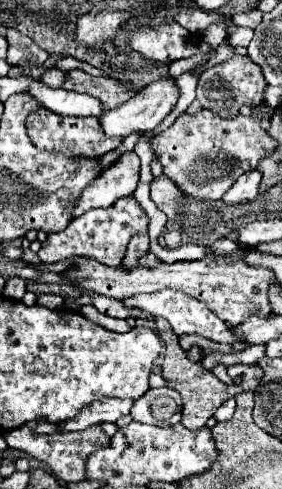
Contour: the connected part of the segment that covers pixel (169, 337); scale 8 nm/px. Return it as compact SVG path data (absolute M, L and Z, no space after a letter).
M160 318L160 320L156 320L156 330L158 330L158 336L160 336L160 338L162 338L162 342L164 342L164 366L162 366L162 378L164 378L164 380L168 382L168 386L170 386L170 388L174 388L174 390L176 390L176 392L178 392L178 394L182 396L182 400L184 400L184 410L182 410L182 424L184 424L184 426L186 426L188 430L200 430L200 428L204 428L204 424L206 424L206 420L208 420L210 416L214 416L214 412L216 412L216 410L218 410L218 408L220 408L220 406L222 406L222 404L224 404L226 400L230 400L230 398L234 398L234 396L236 396L236 394L240 394L240 392L248 392L248 390L250 390L250 392L254 392L254 390L256 390L256 386L260 384L263 376L262 369L258 365L244 365L244 364L243 364L243 371L244 371L244 367L246 367L245 368L246 376L244 375L242 376L239 384L230 384L230 386L228 386L228 384L222 384L222 382L220 382L220 380L218 380L218 378L214 376L214 374L212 374L212 372L208 372L208 370L204 370L204 366L202 366L202 362L190 362L190 360L186 358L186 354L182 352L182 348L180 348L180 344L178 344L178 336L174 334L174 330L172 330L172 326L170 326L170 324L166 322L166 320L162 320L162 318Z

